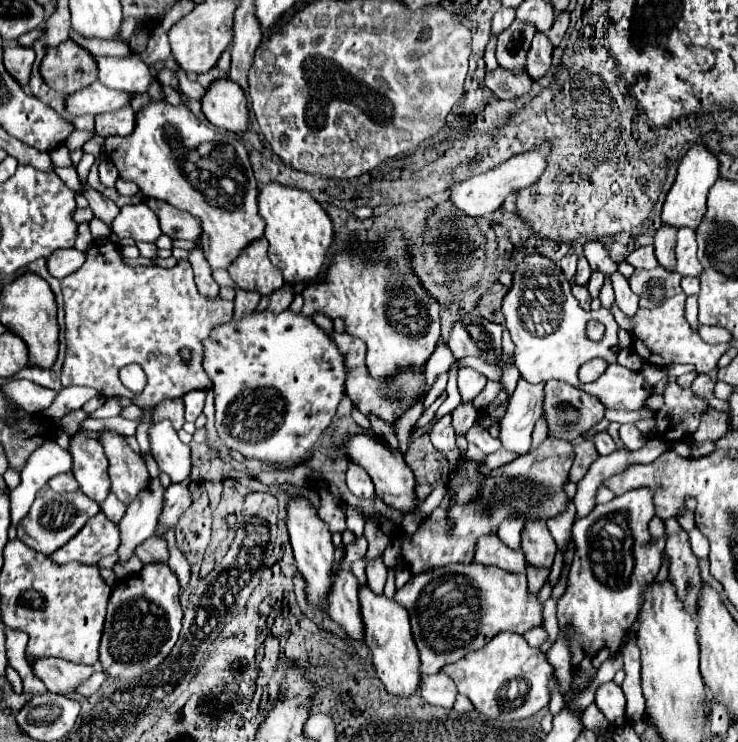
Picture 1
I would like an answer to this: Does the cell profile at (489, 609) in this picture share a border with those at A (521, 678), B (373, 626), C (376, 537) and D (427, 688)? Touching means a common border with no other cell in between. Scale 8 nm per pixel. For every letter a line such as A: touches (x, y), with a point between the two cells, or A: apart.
A: touches (482, 646)
B: touches (411, 634)
C: apart
D: touches (431, 674)

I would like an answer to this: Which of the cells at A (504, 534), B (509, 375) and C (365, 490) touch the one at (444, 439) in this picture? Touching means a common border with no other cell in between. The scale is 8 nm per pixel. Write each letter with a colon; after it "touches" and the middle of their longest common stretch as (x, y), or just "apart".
A: apart
B: apart
C: apart

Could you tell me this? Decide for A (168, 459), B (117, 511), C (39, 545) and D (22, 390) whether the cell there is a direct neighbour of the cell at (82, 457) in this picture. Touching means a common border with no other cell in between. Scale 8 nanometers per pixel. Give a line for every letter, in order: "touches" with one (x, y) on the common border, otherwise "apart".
A: apart
B: touches (105, 498)
C: touches (88, 497)
D: apart

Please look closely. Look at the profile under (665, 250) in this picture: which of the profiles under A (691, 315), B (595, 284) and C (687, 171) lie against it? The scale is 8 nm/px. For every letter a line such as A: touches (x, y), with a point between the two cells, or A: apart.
A: apart
B: apart
C: touches (670, 226)

